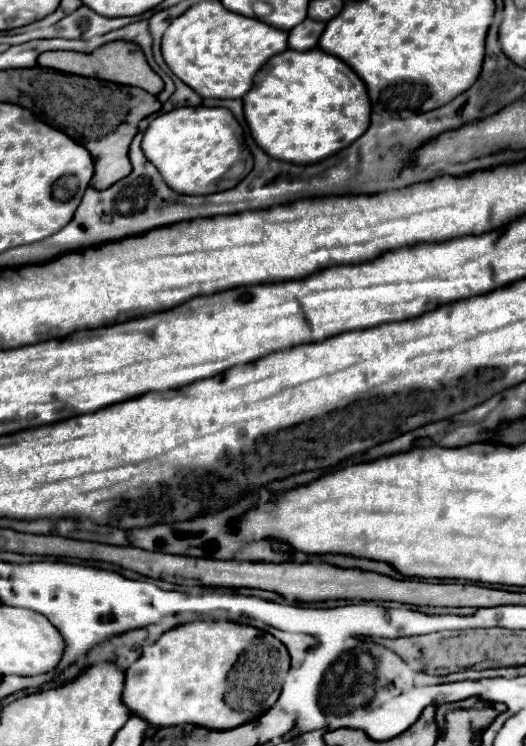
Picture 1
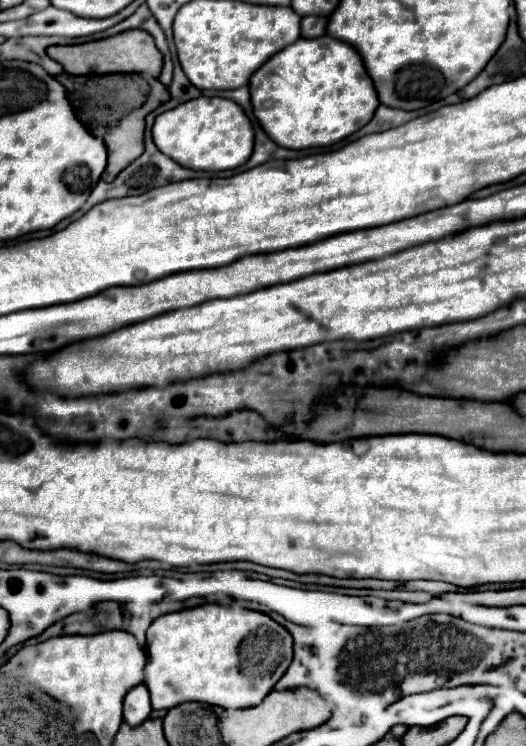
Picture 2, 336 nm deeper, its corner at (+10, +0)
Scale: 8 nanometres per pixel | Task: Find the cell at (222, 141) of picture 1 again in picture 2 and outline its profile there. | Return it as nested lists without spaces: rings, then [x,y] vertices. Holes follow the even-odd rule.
[[[198,96],[172,110],[162,112],[152,128],[156,146],[166,156],[172,156],[178,164],[188,168],[220,172],[242,166],[254,150],[254,128],[244,110],[228,98]]]

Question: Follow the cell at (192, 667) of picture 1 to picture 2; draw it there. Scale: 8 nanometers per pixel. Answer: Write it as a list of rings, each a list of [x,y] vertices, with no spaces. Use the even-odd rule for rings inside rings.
[[[202,604],[164,614],[148,628],[148,664],[144,684],[150,690],[152,708],[168,710],[184,700],[208,702],[222,708],[248,708],[262,702],[272,690],[280,672],[268,674],[268,684],[256,686],[250,676],[240,672],[238,646],[252,630],[260,626],[258,612],[240,606]]]

